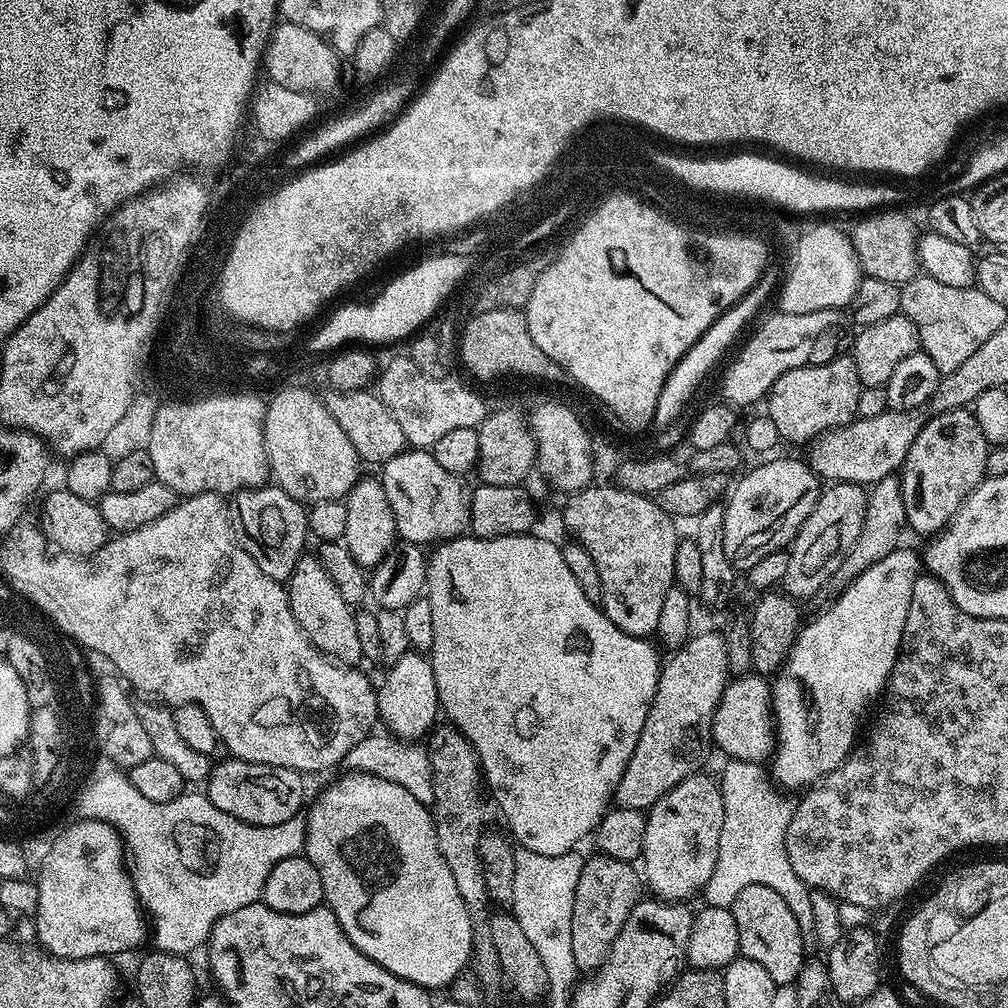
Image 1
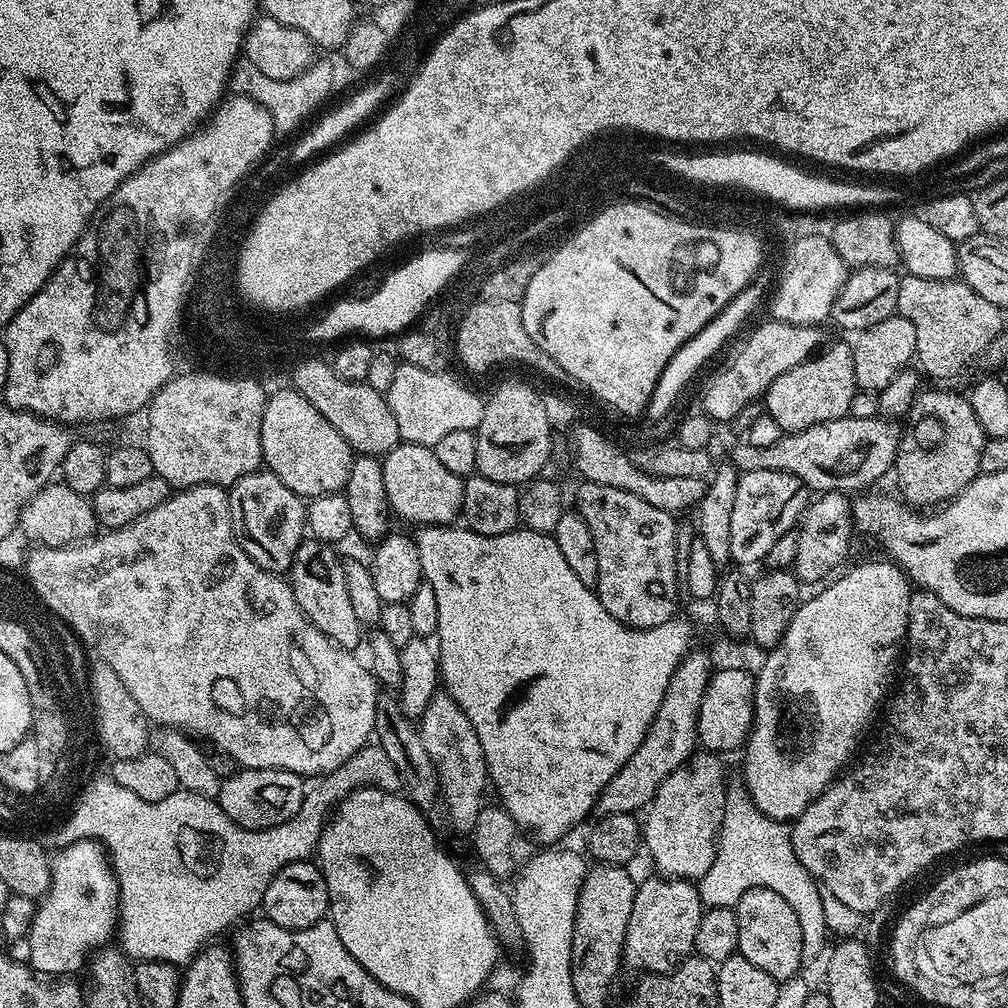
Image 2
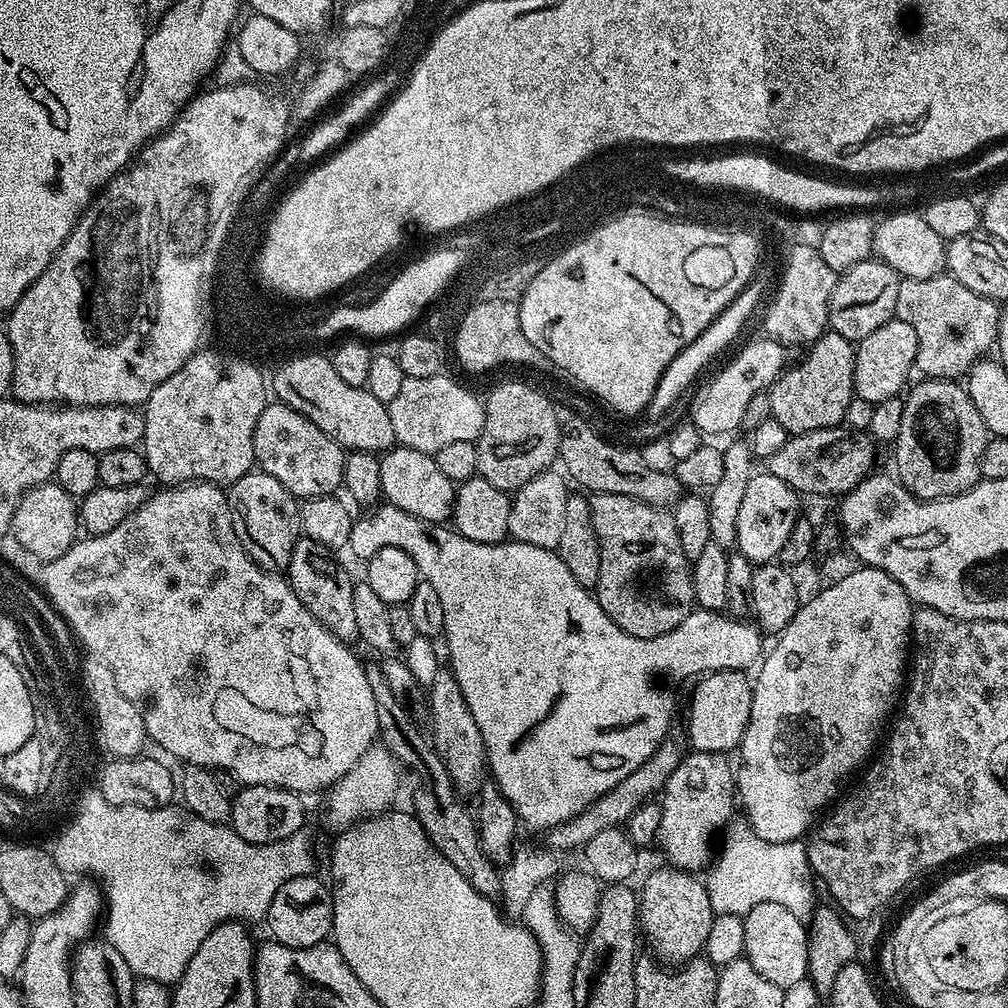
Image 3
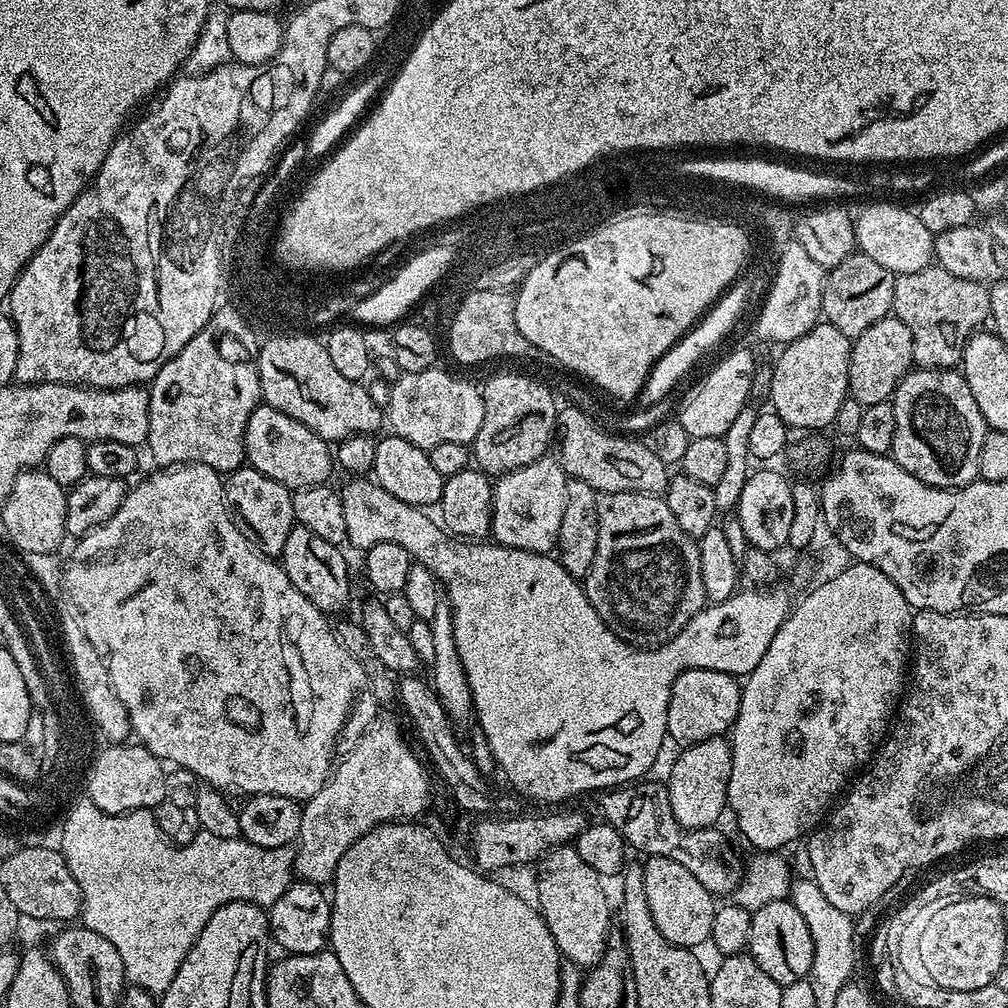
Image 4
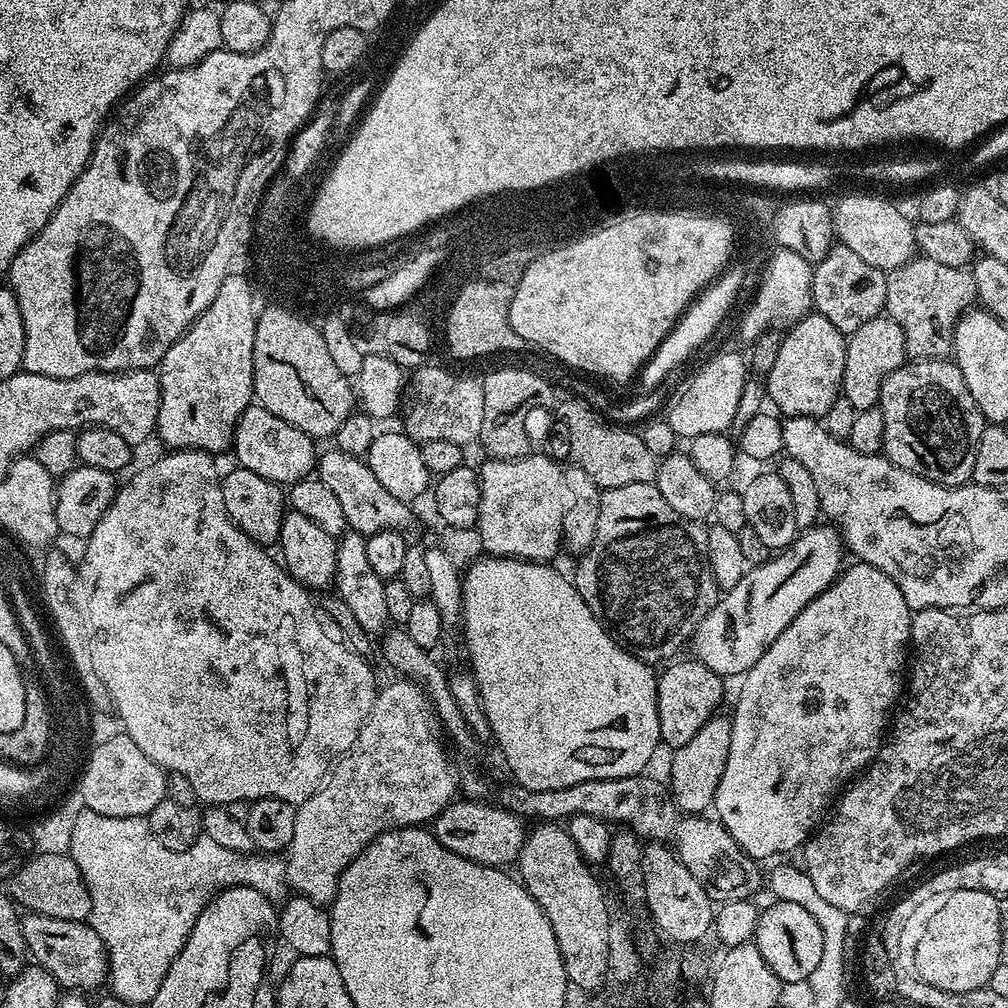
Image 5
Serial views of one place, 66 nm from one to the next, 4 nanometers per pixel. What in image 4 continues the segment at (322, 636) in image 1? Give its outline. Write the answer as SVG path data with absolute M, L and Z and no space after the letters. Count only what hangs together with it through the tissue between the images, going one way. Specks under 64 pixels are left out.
M297 526L290 530L282 553L282 567L290 582L325 614L340 612L348 604L348 560L340 551L337 545L318 538L313 531Z

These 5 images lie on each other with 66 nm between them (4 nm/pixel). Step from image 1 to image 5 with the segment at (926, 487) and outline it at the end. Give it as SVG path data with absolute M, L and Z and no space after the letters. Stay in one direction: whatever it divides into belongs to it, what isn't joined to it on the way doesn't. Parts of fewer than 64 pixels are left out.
M912 358L901 364L894 374L886 378L886 382L882 382L878 407L884 419L882 452L893 464L933 480L936 484L959 486L971 481L974 454L978 454L978 438L982 438L986 421L974 398L970 398L970 390L966 390L966 378L962 378L962 370L951 359Z

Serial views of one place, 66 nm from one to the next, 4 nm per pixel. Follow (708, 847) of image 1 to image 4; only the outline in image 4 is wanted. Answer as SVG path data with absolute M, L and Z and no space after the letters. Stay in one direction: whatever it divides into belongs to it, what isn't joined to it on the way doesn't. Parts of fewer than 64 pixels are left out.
M712 736L709 740L703 740L697 744L689 744L684 752L672 764L672 773L666 778L669 792L670 807L674 818L683 828L710 828L717 823L715 821L723 812L726 812L728 798L728 779L732 769L732 746L724 736Z

